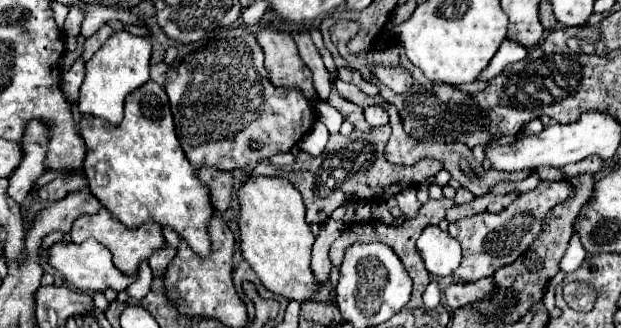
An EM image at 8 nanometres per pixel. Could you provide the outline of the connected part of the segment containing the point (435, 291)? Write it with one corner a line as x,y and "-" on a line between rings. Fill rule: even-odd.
432,281
426,287
422,299
424,299
424,309
436,309
436,305
440,303
440,289
438,289
438,283
436,281

